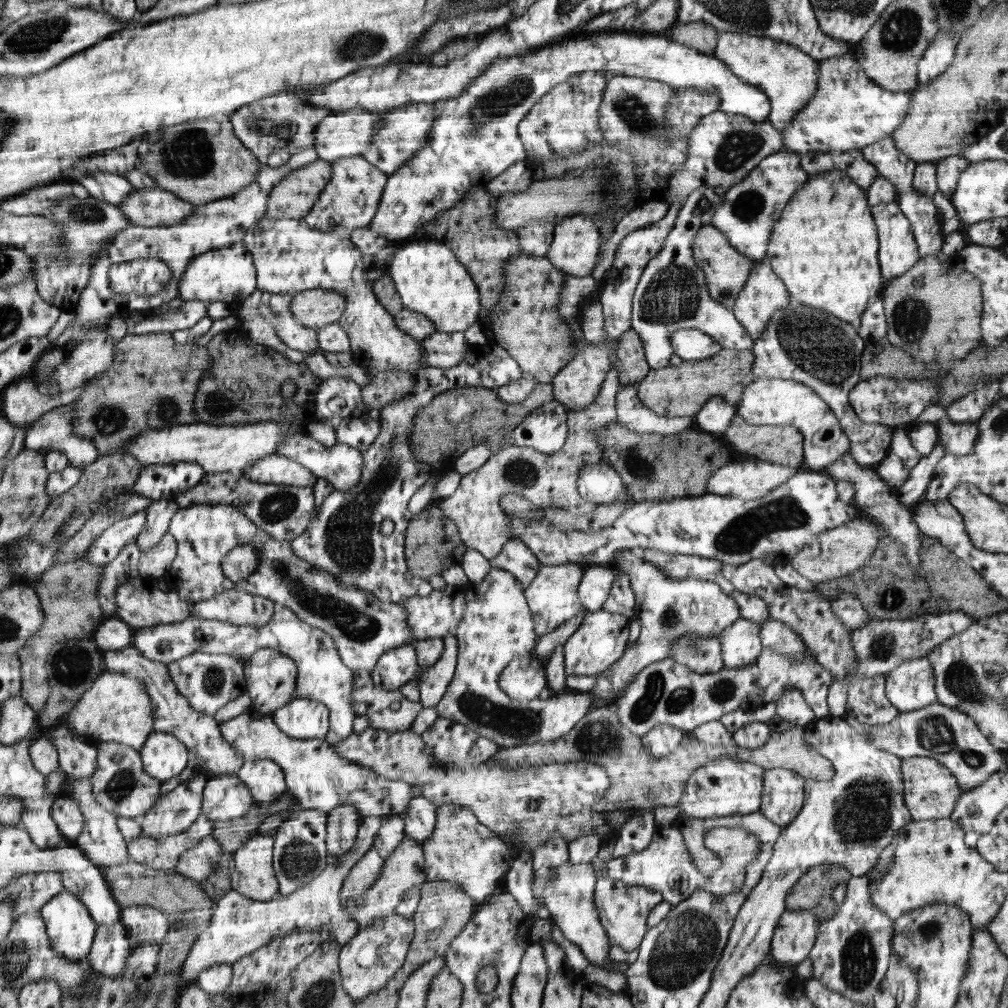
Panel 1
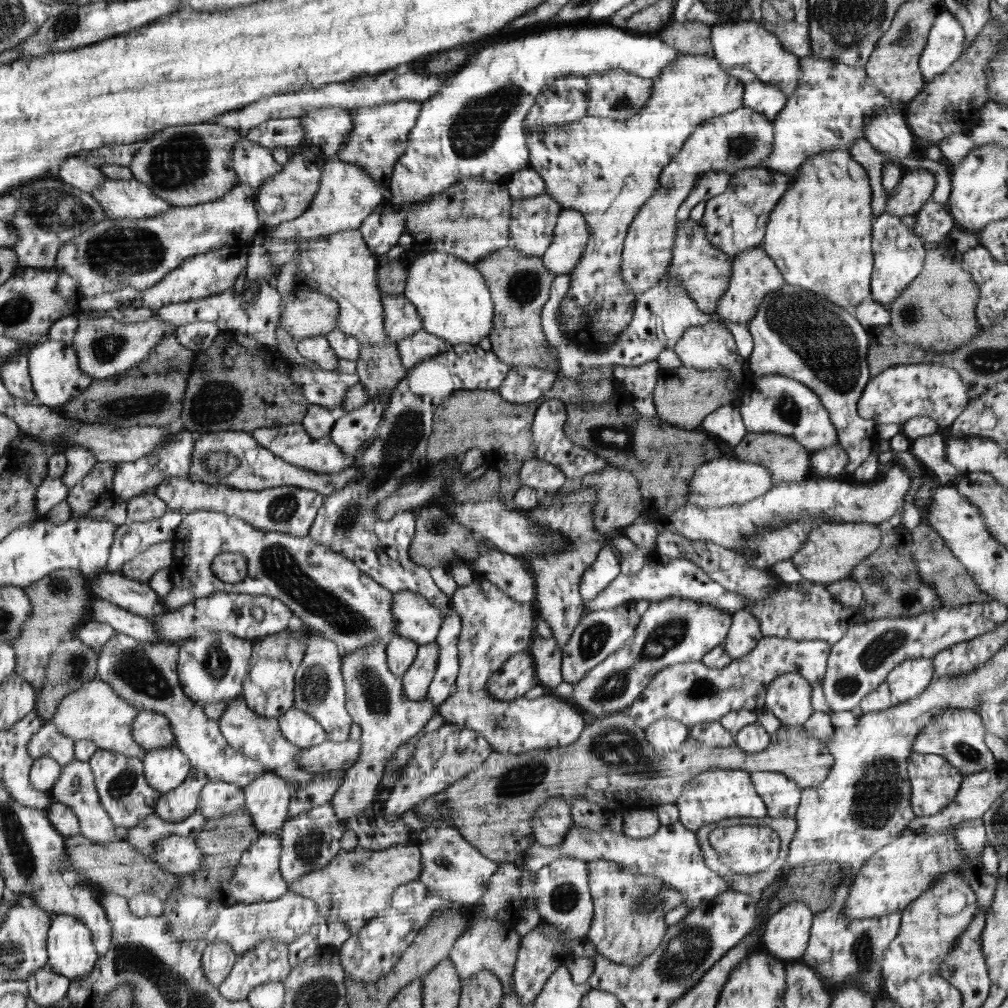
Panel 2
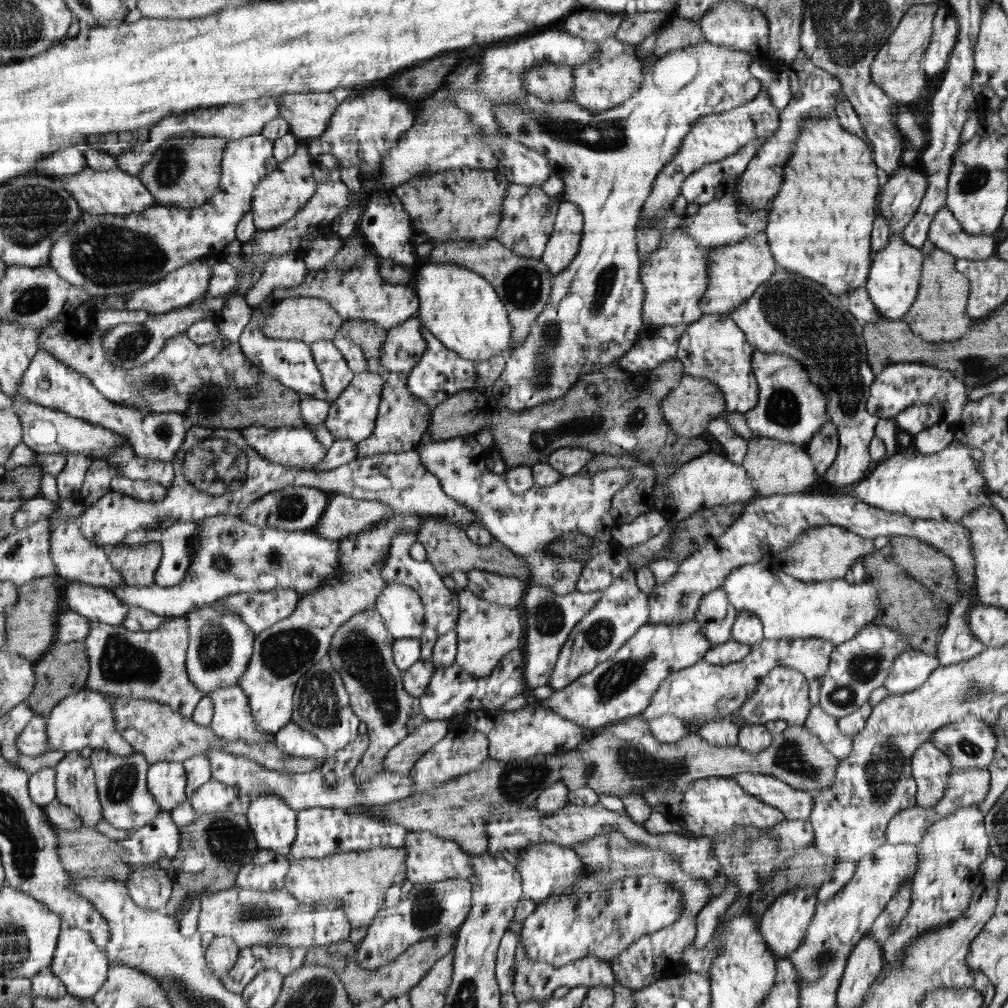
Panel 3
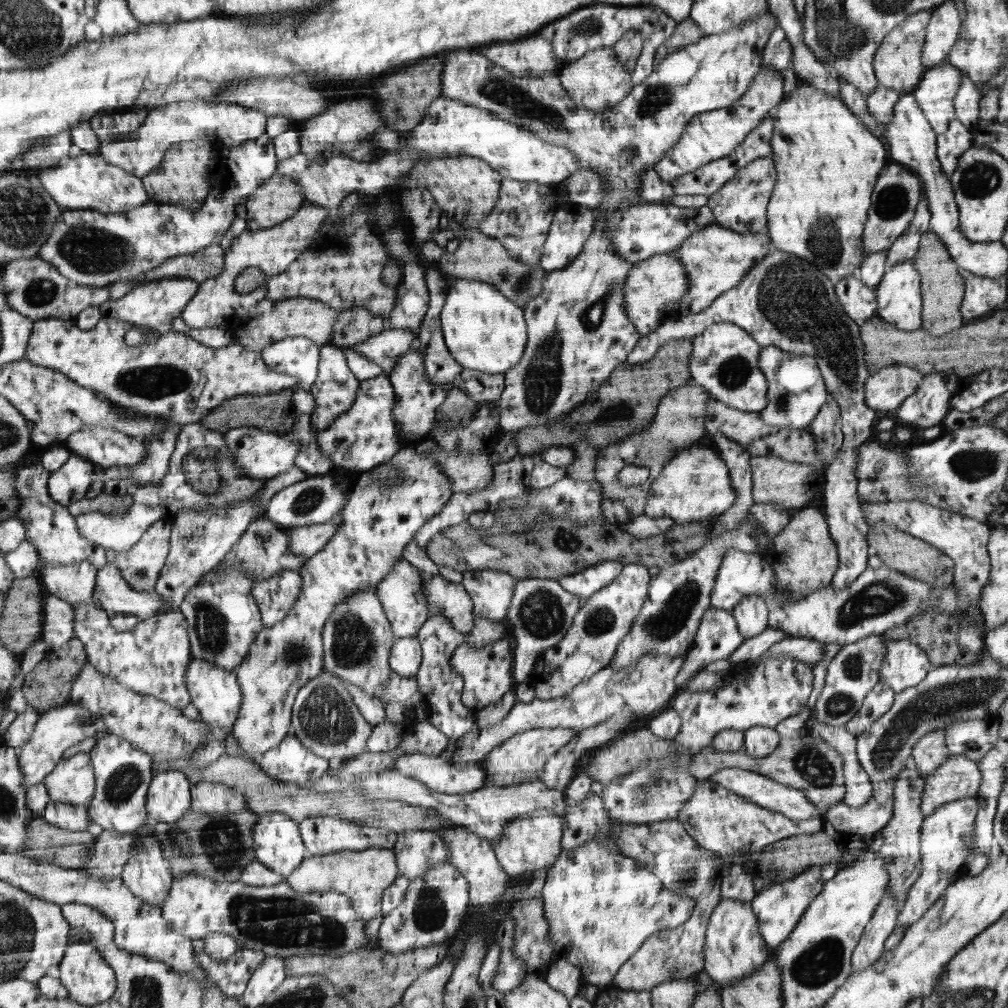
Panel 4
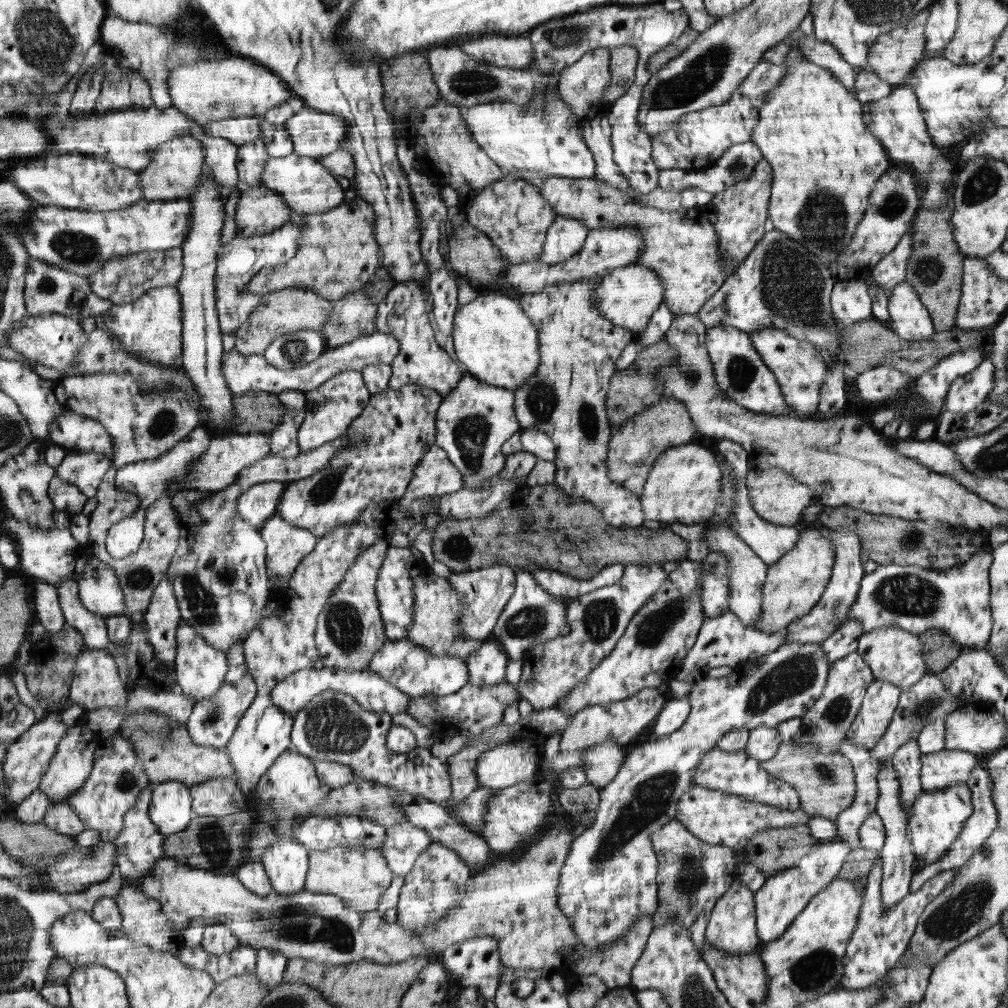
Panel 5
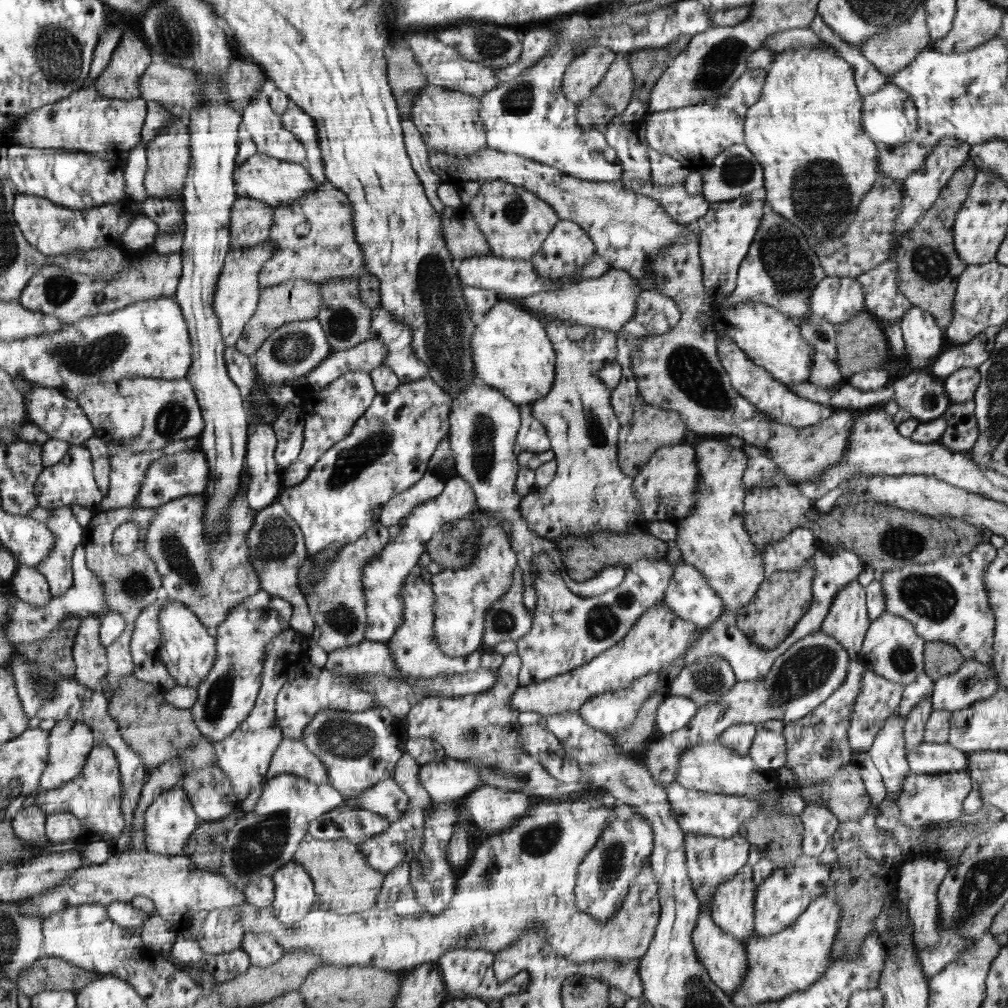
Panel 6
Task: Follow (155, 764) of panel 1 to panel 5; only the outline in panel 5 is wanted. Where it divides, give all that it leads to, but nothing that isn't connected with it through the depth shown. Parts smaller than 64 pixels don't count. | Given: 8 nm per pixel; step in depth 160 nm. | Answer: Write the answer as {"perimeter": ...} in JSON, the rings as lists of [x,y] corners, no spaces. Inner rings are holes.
{"perimeter":[[[182,781],[153,784],[150,817],[164,838],[182,832],[197,816],[192,810],[192,802],[190,786]]]}

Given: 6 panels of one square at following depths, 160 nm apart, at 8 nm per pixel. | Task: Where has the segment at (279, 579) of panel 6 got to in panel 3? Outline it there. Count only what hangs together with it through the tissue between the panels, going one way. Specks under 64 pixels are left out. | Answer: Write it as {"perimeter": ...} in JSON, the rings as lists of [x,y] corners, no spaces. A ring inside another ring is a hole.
{"perimeter":[[[331,494],[330,504],[312,532],[324,540],[337,540],[368,530],[391,515],[389,504],[364,500],[347,494]]]}

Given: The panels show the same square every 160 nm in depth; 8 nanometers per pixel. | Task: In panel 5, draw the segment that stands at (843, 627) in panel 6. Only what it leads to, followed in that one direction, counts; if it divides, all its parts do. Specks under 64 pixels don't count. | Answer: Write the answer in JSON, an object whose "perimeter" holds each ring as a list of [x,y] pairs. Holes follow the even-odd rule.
{"perimeter":[[[850,530],[831,532],[831,538],[836,550],[835,563],[829,583],[826,585],[820,600],[812,607],[811,611],[806,616],[800,617],[787,625],[785,632],[787,632],[788,643],[799,642],[800,644],[806,644],[807,642],[817,643],[826,640],[838,627],[846,622],[850,605],[855,603],[862,577],[865,575],[863,569],[865,560],[861,556],[862,545],[860,538]]]}

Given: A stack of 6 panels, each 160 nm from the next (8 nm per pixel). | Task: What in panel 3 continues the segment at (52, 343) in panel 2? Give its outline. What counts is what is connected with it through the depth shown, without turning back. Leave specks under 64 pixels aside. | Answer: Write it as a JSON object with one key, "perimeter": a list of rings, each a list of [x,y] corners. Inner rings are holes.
{"perimeter":[[[38,351],[32,359],[23,376],[23,382],[19,386],[18,395],[24,396],[26,400],[38,406],[82,418],[84,422],[90,422],[92,426],[114,430],[116,434],[127,438],[127,444],[132,446],[138,457],[148,458],[148,461],[173,462],[176,452],[184,443],[184,435],[189,427],[181,414],[143,413],[134,407],[107,400],[87,376],[73,371],[69,366],[49,355],[48,351]]]}

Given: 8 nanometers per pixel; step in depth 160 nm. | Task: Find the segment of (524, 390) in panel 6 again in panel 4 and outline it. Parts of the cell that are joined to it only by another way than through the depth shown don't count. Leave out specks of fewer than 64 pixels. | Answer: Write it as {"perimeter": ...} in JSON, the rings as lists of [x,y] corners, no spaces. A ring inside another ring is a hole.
{"perimeter":[[[447,278],[444,304],[440,313],[442,334],[451,355],[468,370],[480,370],[486,374],[504,373],[516,366],[527,348],[527,321],[524,309],[508,300],[494,285],[484,281]]]}

